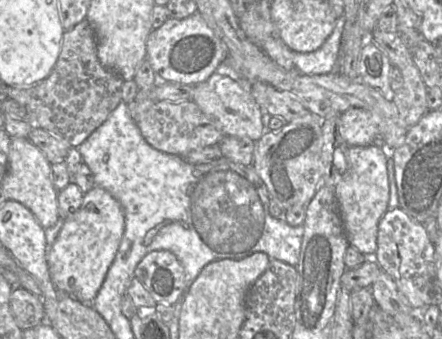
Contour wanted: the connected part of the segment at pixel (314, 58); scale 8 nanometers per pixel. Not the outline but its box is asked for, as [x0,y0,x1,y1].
[293,16,345,76]

